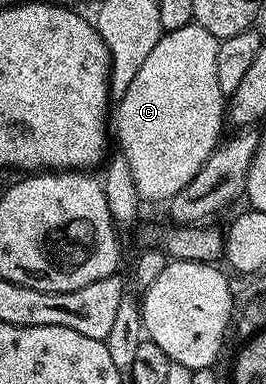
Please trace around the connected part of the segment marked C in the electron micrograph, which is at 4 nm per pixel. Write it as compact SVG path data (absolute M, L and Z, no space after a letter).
M196 22L165 32L140 66L126 95L117 104L114 131L115 134L116 131L118 133L119 150L126 157L135 188L145 202L169 202L194 179L197 171L204 166L220 143L222 125L226 121L226 96L218 86L219 48L219 40Z

